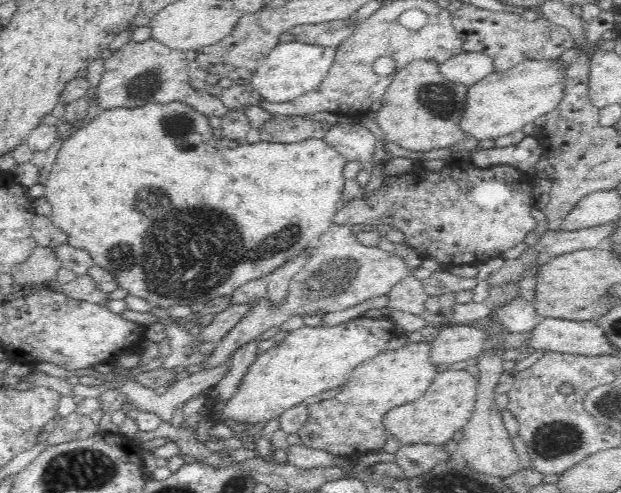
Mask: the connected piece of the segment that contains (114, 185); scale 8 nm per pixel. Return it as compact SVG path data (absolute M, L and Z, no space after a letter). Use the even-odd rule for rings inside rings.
M150 103L150 105L140 107L117 107L113 110L99 111L94 119L69 133L68 138L62 142L58 149L58 157L44 184L44 195L52 207L49 218L56 227L66 233L67 242L72 247L88 251L94 265L105 267L110 271L112 276L118 280L118 288L127 289L128 295L146 299L149 303L157 305L157 308L167 310L178 305L190 307L195 303L209 305L210 301L232 295L240 285L244 285L252 279L268 277L276 268L282 266L288 259L301 254L304 249L316 243L325 231L328 231L333 224L335 213L339 210L338 201L342 199L345 185L343 168L347 160L324 138L303 139L294 143L261 141L240 145L236 149L227 149L220 144L217 135L218 133L210 128L206 115L194 110L186 103ZM162 191L170 199L168 207L162 207ZM256 221L266 221L260 231L256 231ZM156 223L158 223L158 235L146 235Z

